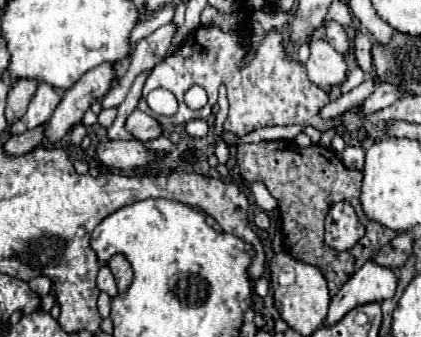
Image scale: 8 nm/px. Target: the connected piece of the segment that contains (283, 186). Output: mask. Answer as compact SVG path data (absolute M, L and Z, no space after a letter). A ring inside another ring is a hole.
M275 140L275 142L255 142L255 144L239 144L237 146L237 166L241 176L251 182L263 182L271 196L279 202L281 212L281 232L283 232L283 248L299 262L317 266L327 278L331 296L367 262L373 260L379 248L390 242L397 233L376 221L369 220L361 208L361 180L363 174L359 170L349 170L337 158L331 148L321 144L311 144L309 148L299 148L295 142ZM331 202L349 202L359 220L367 226L367 234L345 252L335 252L333 248L323 244L323 222L329 212Z

